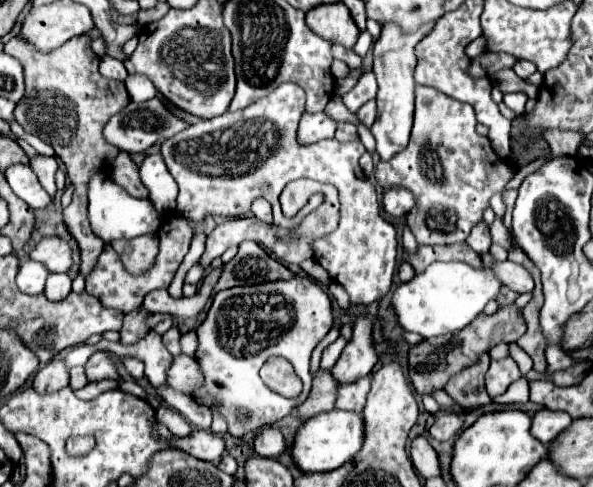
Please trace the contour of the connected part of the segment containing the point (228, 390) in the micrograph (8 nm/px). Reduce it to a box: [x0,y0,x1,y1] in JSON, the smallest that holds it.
[191,276,331,438]

